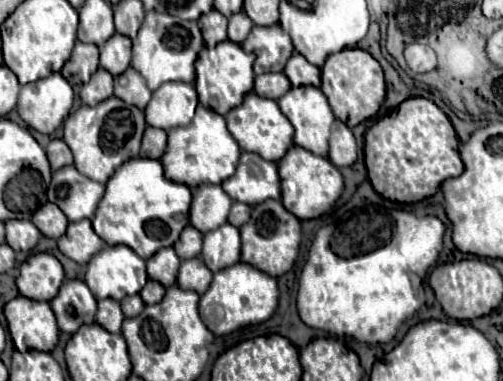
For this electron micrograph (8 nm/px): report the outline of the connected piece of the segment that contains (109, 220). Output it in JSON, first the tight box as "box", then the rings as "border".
{"box":[93,157,191,259],"border":[[[137,157],[121,165],[115,177],[107,181],[103,201],[99,201],[93,217],[93,229],[107,245],[127,245],[139,257],[147,259],[179,239],[179,233],[189,225],[189,205],[191,189],[187,185],[169,181],[159,161]]]}

